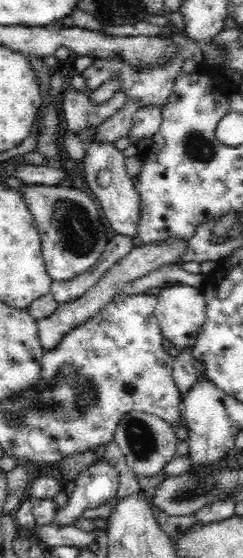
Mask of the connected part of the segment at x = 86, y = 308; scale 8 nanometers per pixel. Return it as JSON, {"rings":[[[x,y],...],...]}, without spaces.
{"rings":[[[165,240],[157,244],[134,247],[123,259],[119,259],[107,269],[101,279],[81,297],[73,299],[69,303],[60,304],[53,315],[38,321],[38,339],[43,350],[54,349],[67,333],[70,333],[79,324],[86,323],[87,320],[91,319],[91,316],[97,315],[98,311],[113,301],[116,295],[129,293],[131,281],[135,281],[135,279],[139,279],[139,277],[143,277],[143,275],[147,275],[163,265],[169,265],[171,261],[177,261],[179,255],[183,255],[185,247],[187,247],[185,240]]]}

